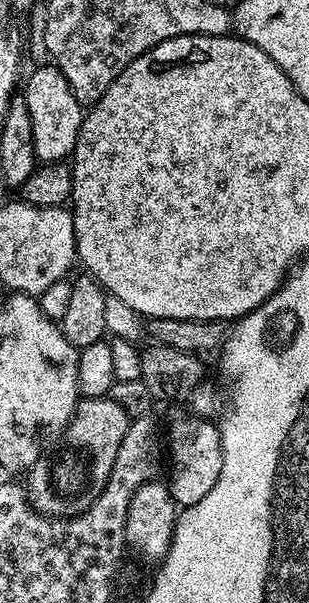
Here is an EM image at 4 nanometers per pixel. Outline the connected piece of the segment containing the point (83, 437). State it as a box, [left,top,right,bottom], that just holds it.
[26,395,131,517]

